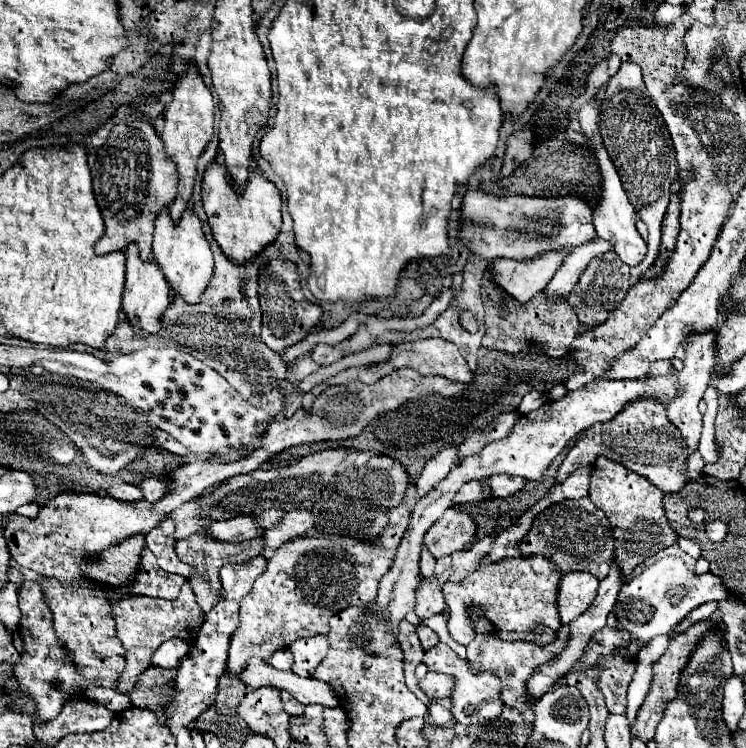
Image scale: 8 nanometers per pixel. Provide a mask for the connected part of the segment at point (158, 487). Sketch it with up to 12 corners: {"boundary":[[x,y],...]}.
{"boundary":[[145,479],[141,491],[147,501],[163,499],[169,485],[159,479]]}

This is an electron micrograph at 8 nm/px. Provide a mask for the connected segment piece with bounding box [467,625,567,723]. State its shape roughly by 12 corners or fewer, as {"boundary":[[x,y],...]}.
{"boundary":[[565,627],[547,645],[479,633],[467,659],[493,669],[503,701],[533,721],[525,683],[565,645]]}

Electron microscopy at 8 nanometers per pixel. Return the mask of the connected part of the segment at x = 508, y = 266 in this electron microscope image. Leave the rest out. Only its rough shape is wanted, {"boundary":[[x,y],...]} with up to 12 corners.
{"boundary":[[559,249],[527,261],[495,259],[493,281],[525,303],[563,265]]}

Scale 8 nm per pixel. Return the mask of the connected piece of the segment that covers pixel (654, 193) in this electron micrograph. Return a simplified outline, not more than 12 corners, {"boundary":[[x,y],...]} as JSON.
{"boundary":[[621,63],[601,101],[603,145],[649,251],[677,179],[669,129],[641,67]]}

